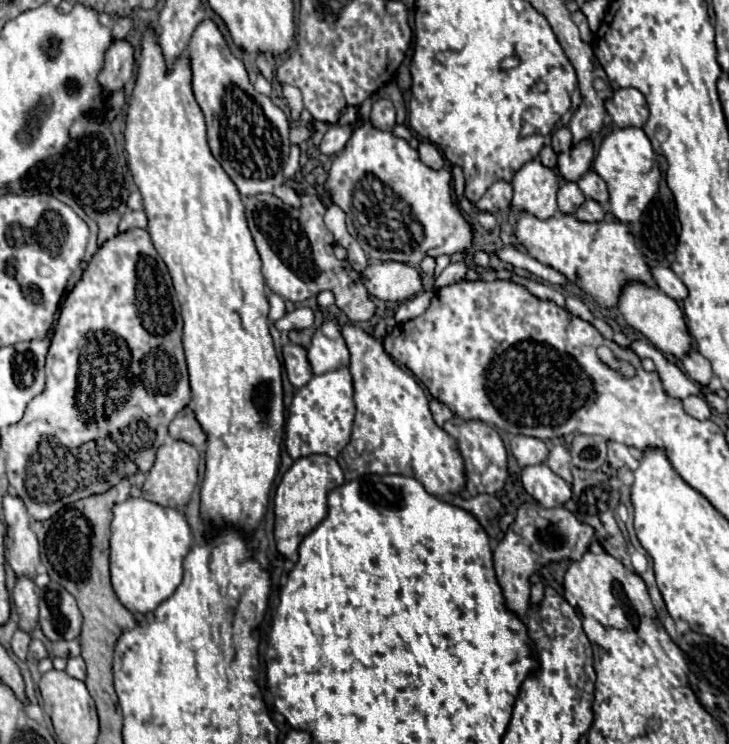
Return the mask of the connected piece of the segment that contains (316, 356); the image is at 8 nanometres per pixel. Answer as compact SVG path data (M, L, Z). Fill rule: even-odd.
M335 317L325 319L323 325L315 331L307 357L315 375L335 371L341 365L349 365L349 349L343 341L341 325Z

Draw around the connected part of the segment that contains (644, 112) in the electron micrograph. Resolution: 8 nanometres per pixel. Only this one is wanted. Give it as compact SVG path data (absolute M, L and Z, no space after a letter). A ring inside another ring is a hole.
M633 87L617 89L613 97L605 101L605 109L619 127L643 127L649 115L645 97Z

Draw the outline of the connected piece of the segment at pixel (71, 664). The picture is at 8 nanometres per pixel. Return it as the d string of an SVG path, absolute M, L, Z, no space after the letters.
M81 654L78 657L73 657L73 659L67 659L67 669L65 671L75 679L85 679L85 661Z

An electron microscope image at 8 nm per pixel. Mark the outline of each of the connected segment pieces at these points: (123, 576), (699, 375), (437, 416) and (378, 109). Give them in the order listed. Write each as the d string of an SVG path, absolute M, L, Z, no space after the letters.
M129 497L113 505L111 519L111 583L119 601L131 613L153 611L159 603L175 593L183 579L183 557L191 549L193 537L179 509L163 507L141 497Z
M691 349L687 355L681 357L681 363L683 363L687 375L689 375L693 381L697 381L699 385L707 387L707 383L709 383L709 379L711 379L711 365L709 365L709 361L707 361L699 351Z
M433 399L431 401L431 413L433 413L433 419L435 419L435 423L441 427L447 419L451 419L453 417L453 413L451 413L451 409L447 407L447 405L443 405L441 401L437 401L437 399Z
M379 99L371 109L371 125L379 131L391 131L395 125L395 107L389 99Z

